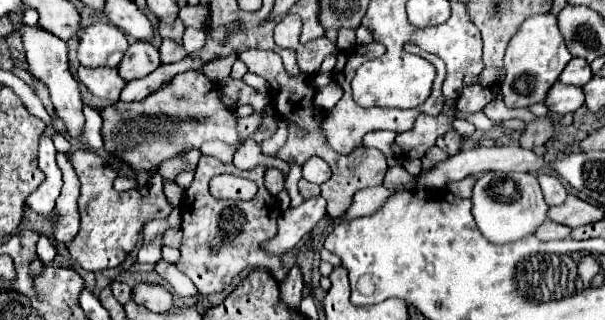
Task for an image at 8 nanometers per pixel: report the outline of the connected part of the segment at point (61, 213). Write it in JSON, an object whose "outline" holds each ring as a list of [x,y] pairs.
{"outline":[[[57,152],[57,164],[63,172],[63,188],[55,204],[55,214],[51,216],[53,222],[53,238],[57,242],[71,242],[79,232],[79,212],[77,212],[77,198],[79,198],[79,178],[69,162],[69,154]]]}

